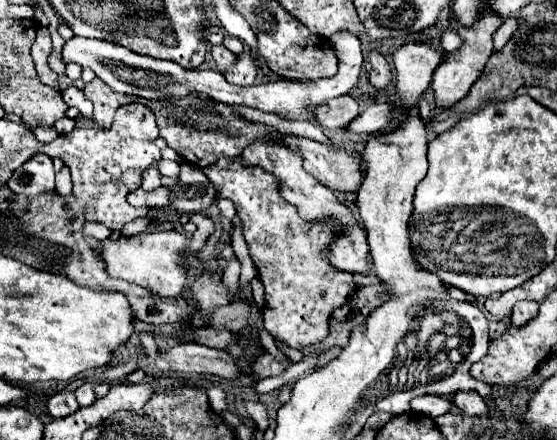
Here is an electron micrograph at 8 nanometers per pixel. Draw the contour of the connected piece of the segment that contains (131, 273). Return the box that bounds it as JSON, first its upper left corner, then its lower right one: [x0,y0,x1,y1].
[102,232,186,298]

